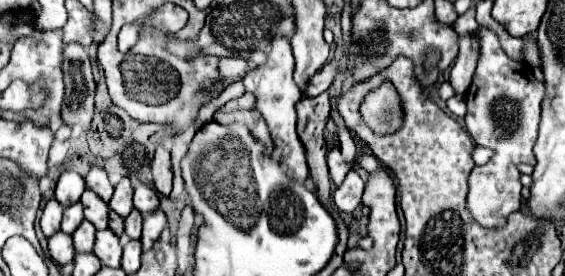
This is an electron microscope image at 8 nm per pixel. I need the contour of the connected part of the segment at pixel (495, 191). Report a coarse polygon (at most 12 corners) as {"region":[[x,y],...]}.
{"region":[[488,28],[464,94],[466,130],[494,158],[470,174],[486,228],[520,210],[544,82]]}

